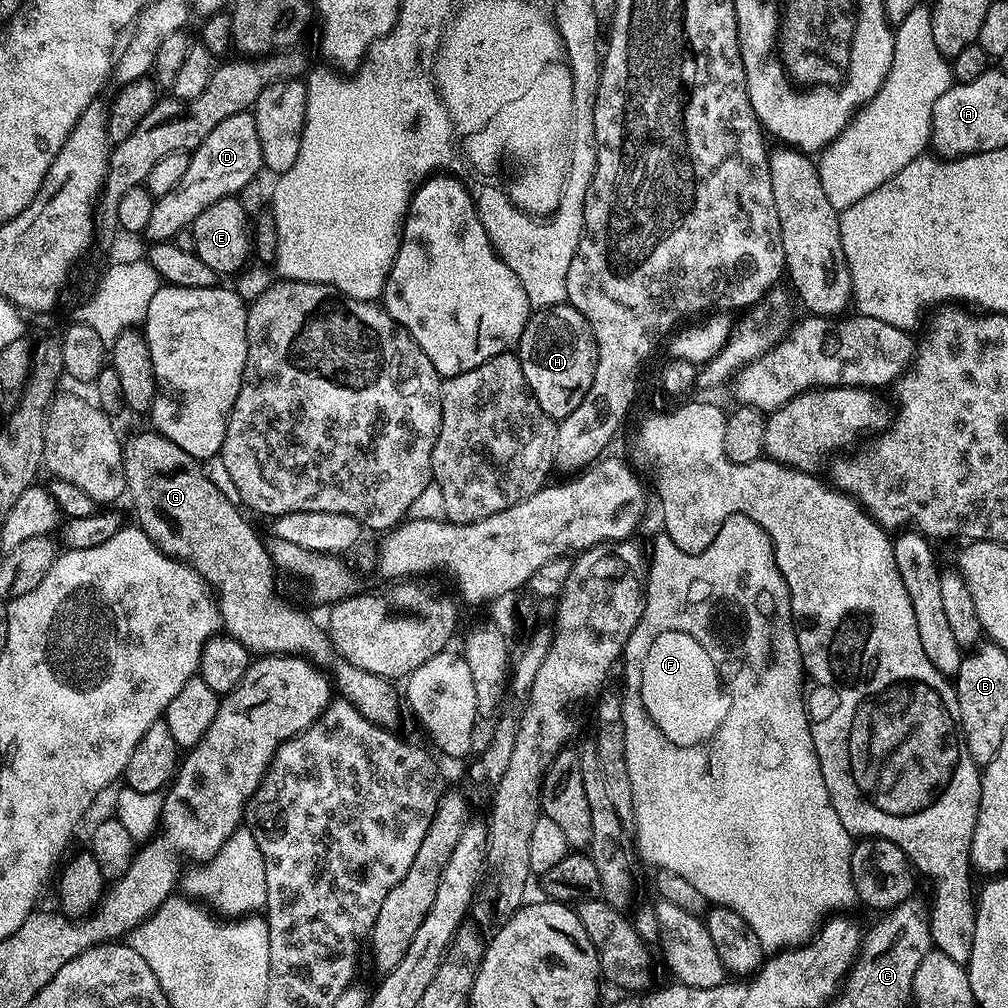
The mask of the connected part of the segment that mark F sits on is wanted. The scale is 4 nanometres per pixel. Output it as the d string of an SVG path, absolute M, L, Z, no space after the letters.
M726 516L726 517L725 517L725 518L724 518L724 521L722 521L722 522L721 522L721 524L720 524L720 529L719 529L719 530L718 530L718 534L717 534L717 535L716 535L716 537L714 537L714 539L712 539L712 540L709 540L709 541L707 541L707 544L706 544L706 547L708 547L708 549L706 549L706 550L705 550L705 552L700 552L700 553L698 553L698 552L699 552L699 551L697 551L697 552L696 552L696 553L695 553L695 554L693 554L693 553L692 553L692 552L683 552L683 551L682 551L682 550L678 550L678 546L674 546L674 542L670 542L670 538L669 538L669 537L668 537L668 536L665 536L665 535L663 535L663 534L660 534L660 535L657 535L657 536L658 536L658 538L657 538L657 540L656 540L656 545L654 545L654 546L653 546L653 548L652 548L652 556L651 556L651 552L650 552L650 563L649 563L649 564L648 564L648 565L647 565L647 568L646 568L646 595L645 595L645 597L644 597L644 613L643 613L643 614L642 614L642 618L641 618L641 619L640 619L640 621L639 621L639 622L638 622L638 626L634 626L634 630L633 630L633 631L632 631L632 633L631 633L631 634L630 634L630 638L629 638L629 639L628 639L628 641L627 641L627 642L626 642L626 646L625 646L625 647L624 647L624 655L623 655L623 657L622 657L622 668L623 668L623 664L624 664L624 688L623 688L623 687L622 687L622 699L623 699L623 702L624 702L624 722L623 722L623 726L624 726L624 729L625 729L625 730L626 730L626 754L625 754L625 755L624 755L624 757L625 757L625 758L626 758L626 766L627 766L627 767L628 767L628 774L629 774L629 776L630 776L630 786L631 786L631 787L632 787L632 790L633 790L633 794L634 794L634 814L635 814L635 815L636 815L636 822L635 822L635 825L634 825L634 843L635 843L635 845L636 845L636 847L637 847L637 849L638 849L638 856L639 856L639 859L640 859L640 860L641 860L641 861L643 861L643 863L644 863L644 860L645 860L645 862L646 862L646 863L648 863L648 864L653 864L653 866L654 866L654 867L653 867L653 869L656 869L656 870L659 870L659 871L661 871L661 872L670 872L670 873L672 873L672 875L673 875L673 876L676 876L676 877L677 877L677 878L678 878L678 879L679 879L679 880L685 880L685 882L686 882L686 883L688 883L688 884L689 884L689 885L690 885L690 886L694 886L694 890L698 890L698 894L702 894L702 895L703 895L703 896L704 896L704 897L706 897L706 899L707 899L707 900L708 900L708 902L709 902L709 905L712 905L712 906L719 906L719 907L722 907L722 908L729 908L729 909L730 909L730 910L732 910L732 911L733 911L733 912L734 912L734 914L738 914L738 915L739 915L739 916L740 916L740 917L742 917L742 919L743 919L743 920L745 920L745 921L746 921L746 923L748 923L748 925L749 925L749 926L750 926L750 930L754 930L754 934L755 934L755 935L756 935L756 937L757 937L757 938L758 938L758 942L759 942L759 943L760 943L760 945L762 945L762 947L764 947L764 949L765 949L765 950L772 950L772 948L776 948L776 949L774 949L774 950L795 950L795 949L797 949L797 948L799 948L799 947L801 947L801 946L803 946L803 945L805 945L805 944L807 944L807 943L809 943L809 941L811 941L811 940L812 940L812 939L813 939L813 937L815 937L815 936L816 936L816 935L817 935L817 932L818 932L818 929L819 929L819 928L820 928L820 927L821 927L821 925L823 925L823 924L824 924L824 923L825 923L825 921L827 921L827 920L828 920L828 919L829 919L829 917L831 917L831 916L832 916L832 915L833 915L833 914L840 914L840 913L843 913L843 912L840 912L840 911L842 911L842 910L843 910L843 908L848 908L848 907L850 907L850 906L851 906L851 904L852 904L852 903L853 903L853 904L854 904L854 905L855 905L855 904L856 904L856 903L857 903L857 900L858 900L858 897L857 897L857 895L856 895L856 887L855 887L855 886L854 886L854 882L853 882L853 881L852 881L852 867L851 867L851 866L850 866L850 858L851 858L851 857L852 857L852 849L853 849L853 847L854 847L854 837L853 837L853 835L852 835L852 833L851 833L851 832L848 832L848 831L847 831L847 830L846 830L846 829L844 829L844 827L843 827L843 826L842 826L842 822L841 822L841 821L840 821L840 819L839 819L839 818L838 818L838 814L837 814L837 813L836 813L836 811L835 811L835 810L834 810L834 806L833 806L833 805L832 805L832 803L831 803L831 802L830 802L830 794L829 794L829 793L828 793L828 791L827 791L827 790L826 790L826 782L825 782L825 781L824 781L824 779L823 779L823 778L822 778L822 770L821 770L821 769L820 769L820 767L819 767L819 766L818 766L818 754L817 754L817 753L816 753L816 751L815 751L815 750L814 750L814 742L813 742L813 741L812 741L812 731L811 731L811 730L810 730L810 726L809 726L809 725L808 725L808 709L807 709L807 707L806 707L806 695L805 695L805 696L804 696L804 684L805 684L805 685L806 685L806 673L805 673L805 671L804 671L804 663L803 663L803 662L802 662L802 658L801 658L801 657L800 657L800 651L799 651L799 650L798 650L798 638L797 638L797 637L796 637L796 626L795 626L795 624L793 624L793 623L792 623L792 603L791 603L791 602L790 602L790 594L789 594L789 593L788 593L788 587L787 587L787 586L786 586L786 582L785 582L785 581L784 581L784 575L782 575L782 574L781 574L781 572L780 572L780 571L779 571L779 570L778 570L778 562L777 562L777 561L776 561L776 551L775 551L775 550L774 550L774 546L773 546L773 545L772 545L772 539L770 539L770 538L769 538L769 536L768 536L768 535L767 535L767 534L766 534L766 530L762 530L762 526L758 526L758 522L754 522L754 521L753 521L753 520L751 520L751 519L750 519L750 518L746 518L746 517L745 517L745 516Z

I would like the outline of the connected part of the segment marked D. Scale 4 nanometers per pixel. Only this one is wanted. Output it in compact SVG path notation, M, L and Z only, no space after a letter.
M251 111L230 114L230 118L218 122L210 134L190 153L190 166L186 175L170 194L159 197L153 203L148 225L143 230L152 242L168 242L185 230L214 202L235 197L259 172L262 172L262 148L258 146L258 130Z

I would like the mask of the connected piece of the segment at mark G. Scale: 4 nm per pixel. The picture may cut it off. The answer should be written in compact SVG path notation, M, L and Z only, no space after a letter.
M143 430L137 431L135 435L131 436L127 443L125 443L122 447L124 450L124 477L126 478L126 496L127 499L132 499L132 508L136 511L136 520L135 523L142 529L145 534L153 540L160 549L161 552L166 553L166 555L172 557L173 560L178 560L182 564L188 565L189 568L195 570L200 579L204 581L205 584L208 585L209 589L214 593L214 599L220 609L220 618L223 624L223 627L226 629L227 635L233 636L239 644L243 648L247 648L249 653L252 654L279 654L282 656L303 656L305 660L308 661L309 664L316 665L317 668L320 669L321 672L324 673L325 676L328 677L331 687L333 689L336 688L341 697L350 701L362 715L371 722L371 724L376 724L380 728L386 728L389 730L395 729L397 726L396 723L400 720L400 700L402 704L402 696L396 693L397 686L391 679L386 677L379 676L378 674L370 674L367 670L358 670L356 666L352 666L350 662L346 662L346 658L339 655L336 651L334 645L332 645L331 638L328 635L327 631L323 627L320 628L315 624L314 621L311 620L310 617L307 616L304 612L299 612L298 609L295 608L292 604L287 604L286 601L283 600L282 597L276 593L276 572L277 569L274 567L274 556L271 551L268 552L264 549L264 544L260 541L260 536L255 532L254 529L248 525L248 520L243 516L245 513L241 511L239 507L235 504L231 504L230 501L227 500L226 495L222 494L221 491L217 489L206 478L203 473L203 466L201 461L194 459L186 448L182 446L174 446L174 442L170 442L170 438L166 438L165 436L161 436L159 432L155 430L147 430L148 432L143 432Z

